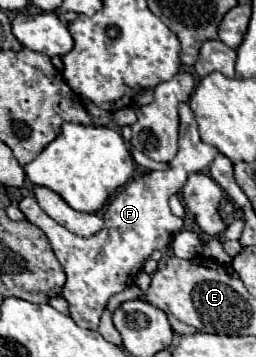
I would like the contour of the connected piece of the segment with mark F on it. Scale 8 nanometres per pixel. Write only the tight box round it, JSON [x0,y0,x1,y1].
[19,104,217,330]

